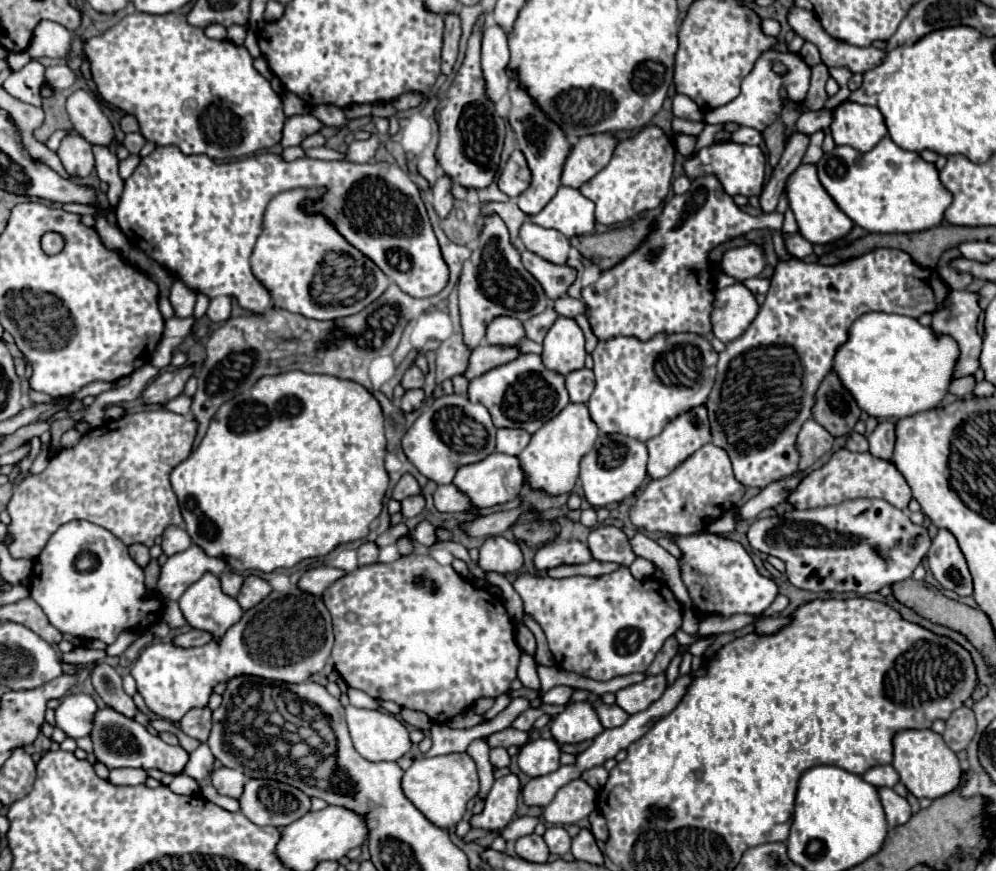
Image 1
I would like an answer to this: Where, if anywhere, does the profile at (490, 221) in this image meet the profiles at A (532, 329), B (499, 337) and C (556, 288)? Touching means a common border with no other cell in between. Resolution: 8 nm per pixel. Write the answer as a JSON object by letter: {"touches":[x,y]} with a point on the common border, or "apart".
{"A":{"touches":[538,314]},"B":{"touches":[498,316]},"C":{"touches":[534,277]}}

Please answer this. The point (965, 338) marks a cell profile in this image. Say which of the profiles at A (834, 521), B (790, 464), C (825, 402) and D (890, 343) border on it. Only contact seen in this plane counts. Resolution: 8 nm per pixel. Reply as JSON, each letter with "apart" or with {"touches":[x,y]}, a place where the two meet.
{"A":"apart","B":{"touches":[945,302]},"C":"apart","D":{"touches":[957,346]}}

